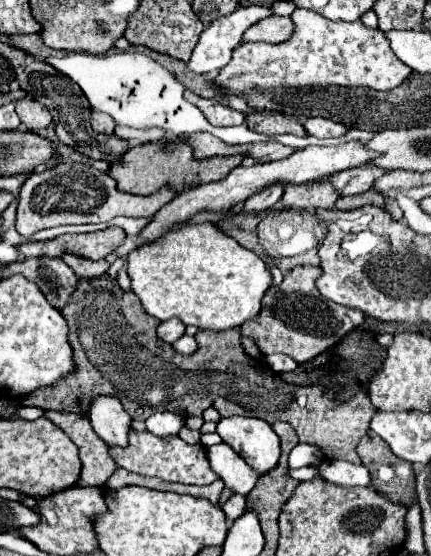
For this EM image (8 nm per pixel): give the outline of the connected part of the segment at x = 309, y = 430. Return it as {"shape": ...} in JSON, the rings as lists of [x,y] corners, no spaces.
{"shape":[[[100,275],[94,279],[80,279],[76,285],[76,291],[70,295],[68,303],[60,309],[62,317],[68,323],[68,341],[72,345],[72,359],[74,359],[74,371],[70,375],[64,375],[60,381],[56,381],[50,387],[40,387],[32,391],[30,395],[22,397],[22,407],[42,407],[42,409],[54,409],[54,411],[72,411],[78,415],[84,415],[88,411],[90,399],[96,395],[114,395],[122,401],[124,409],[132,419],[146,421],[150,413],[156,411],[172,411],[180,413],[184,417],[190,415],[202,415],[208,407],[214,407],[220,417],[232,417],[232,415],[248,415],[248,417],[260,417],[268,423],[272,421],[286,421],[294,427],[298,433],[300,443],[316,445],[324,453],[324,459],[346,459],[350,463],[360,463],[360,457],[356,453],[358,441],[368,433],[370,419],[376,413],[372,407],[368,395],[364,391],[354,393],[348,401],[340,403],[336,399],[338,387],[328,389],[322,383],[298,387],[284,383],[276,373],[268,371],[268,365],[254,361],[242,351],[240,345],[240,331],[238,329],[226,329],[226,331],[200,331],[196,335],[198,349],[192,355],[180,355],[174,351],[172,345],[164,343],[156,335],[156,327],[160,321],[156,321],[152,315],[148,315],[140,303],[140,299],[132,291],[120,289],[120,285],[108,275]]]}

